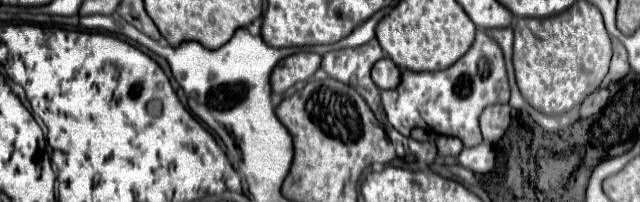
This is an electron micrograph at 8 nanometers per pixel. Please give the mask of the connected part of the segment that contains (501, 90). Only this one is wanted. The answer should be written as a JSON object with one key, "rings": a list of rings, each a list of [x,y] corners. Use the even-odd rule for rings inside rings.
{"rings":[[[476,32],[476,40],[470,50],[446,70],[438,72],[410,72],[404,70],[400,84],[392,90],[382,90],[382,108],[388,122],[404,136],[420,126],[428,132],[456,136],[464,146],[476,146],[482,142],[478,128],[478,116],[490,104],[504,104],[510,98],[504,56],[500,46],[484,32]]]}

